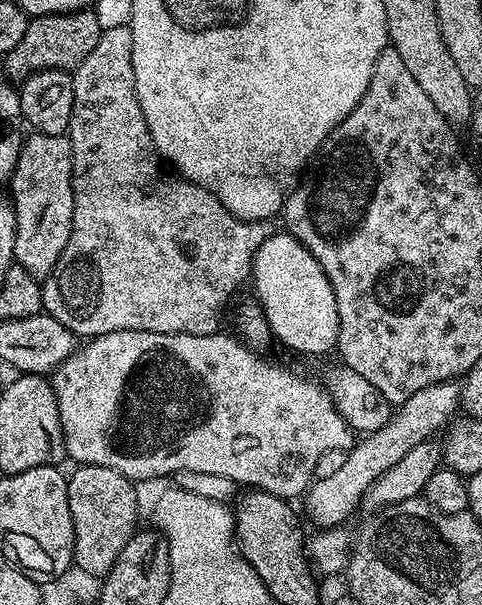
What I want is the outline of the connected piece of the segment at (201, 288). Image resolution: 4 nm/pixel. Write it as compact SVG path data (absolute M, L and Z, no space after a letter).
M129 27L125 28L108 28L103 31L100 42L96 42L95 48L92 49L92 54L88 54L88 58L84 58L84 62L80 62L80 66L73 69L72 72L74 83L74 101L72 102L72 116L71 124L68 131L70 137L70 145L72 146L72 158L74 159L74 213L72 214L72 234L68 238L68 246L64 246L64 254L60 254L60 262L56 262L56 266L52 270L52 274L46 277L42 284L42 307L45 315L56 318L56 322L60 322L64 326L68 326L68 330L74 332L75 337L78 338L93 338L100 334L112 334L116 330L144 330L145 332L155 332L156 334L172 334L177 332L184 334L192 334L193 336L211 336L213 332L219 331L222 320L222 311L226 308L226 303L230 300L230 295L241 286L242 283L247 283L248 277L252 272L252 265L254 263L254 255L256 250L260 250L260 246L267 240L268 237L274 235L276 231L276 224L274 220L238 220L235 218L227 208L225 208L220 201L218 201L212 193L204 190L200 186L196 186L190 180L183 180L177 174L171 174L164 167L164 161L159 156L154 143L152 142L152 134L148 130L148 122L144 122L144 110L140 110L140 102L136 94L136 86L134 85L134 67L132 66L132 34Z

